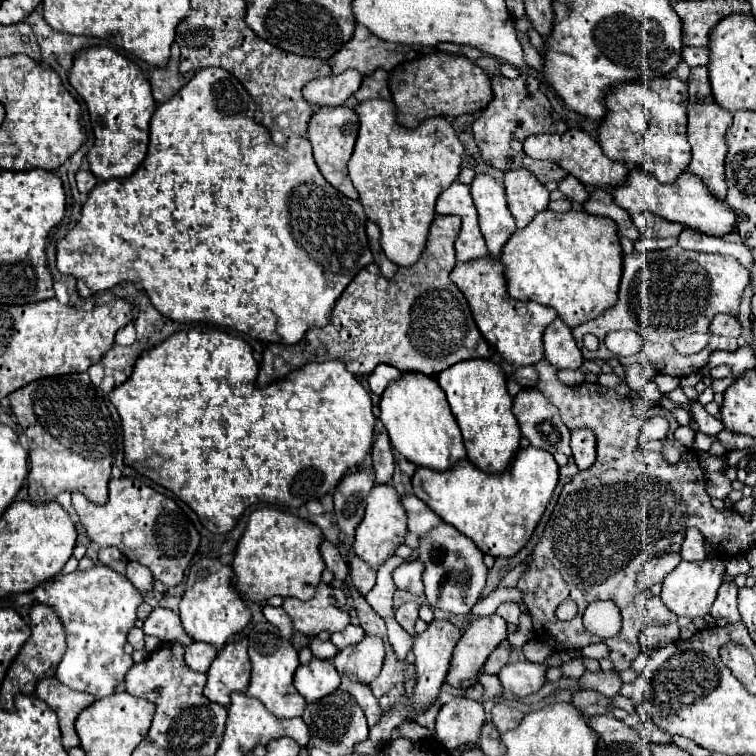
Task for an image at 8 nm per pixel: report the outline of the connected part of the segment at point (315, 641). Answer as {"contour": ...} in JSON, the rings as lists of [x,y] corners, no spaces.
{"contour":[[[312,636],[310,638],[308,648],[312,650],[314,658],[320,658],[320,660],[332,660],[336,656],[336,652],[338,652],[332,642],[322,642],[318,636]]]}

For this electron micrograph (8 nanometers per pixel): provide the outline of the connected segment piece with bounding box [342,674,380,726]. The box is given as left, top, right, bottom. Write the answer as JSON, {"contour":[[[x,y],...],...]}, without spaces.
{"contour":[[[346,674],[342,676],[342,686],[346,692],[350,692],[356,702],[360,704],[360,708],[366,712],[366,718],[368,718],[368,724],[376,724],[376,720],[380,718],[380,706],[370,690],[368,684],[364,682],[358,682],[358,678],[346,678]]]}

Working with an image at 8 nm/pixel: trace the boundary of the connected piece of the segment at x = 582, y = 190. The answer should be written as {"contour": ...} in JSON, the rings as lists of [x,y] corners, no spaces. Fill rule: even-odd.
{"contour":[[[568,176],[566,180],[562,180],[560,184],[558,184],[558,188],[560,188],[560,192],[566,196],[566,198],[570,198],[570,200],[576,200],[576,202],[586,202],[586,198],[588,198],[588,192],[586,192],[586,186],[582,186],[582,182],[578,182],[578,178],[574,178],[574,176]]]}

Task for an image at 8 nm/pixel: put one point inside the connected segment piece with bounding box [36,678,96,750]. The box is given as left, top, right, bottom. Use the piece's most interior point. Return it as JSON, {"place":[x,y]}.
{"place":[67,703]}

